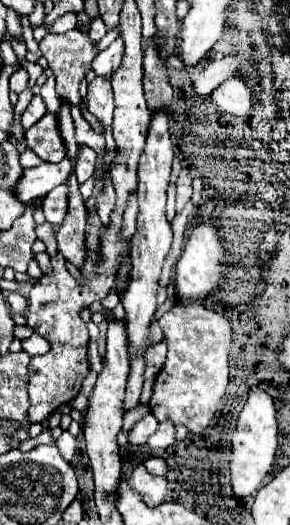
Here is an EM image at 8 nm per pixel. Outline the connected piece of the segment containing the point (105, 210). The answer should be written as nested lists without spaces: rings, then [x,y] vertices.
[[[105,186],[105,194],[101,194],[101,198],[97,198],[97,214],[105,226],[111,224],[113,206],[115,206],[115,190],[113,190],[113,186]]]

